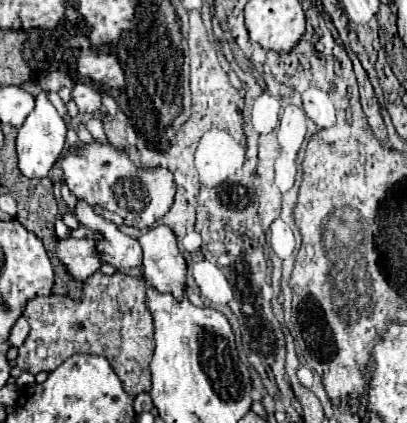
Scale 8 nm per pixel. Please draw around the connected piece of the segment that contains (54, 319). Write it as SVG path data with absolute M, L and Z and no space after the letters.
M96 272L84 282L80 300L56 294L34 298L28 302L24 318L32 330L16 358L20 370L32 374L52 372L74 354L98 354L110 360L130 396L150 392L148 364L154 354L154 326L144 304L144 280L118 272L112 276Z

